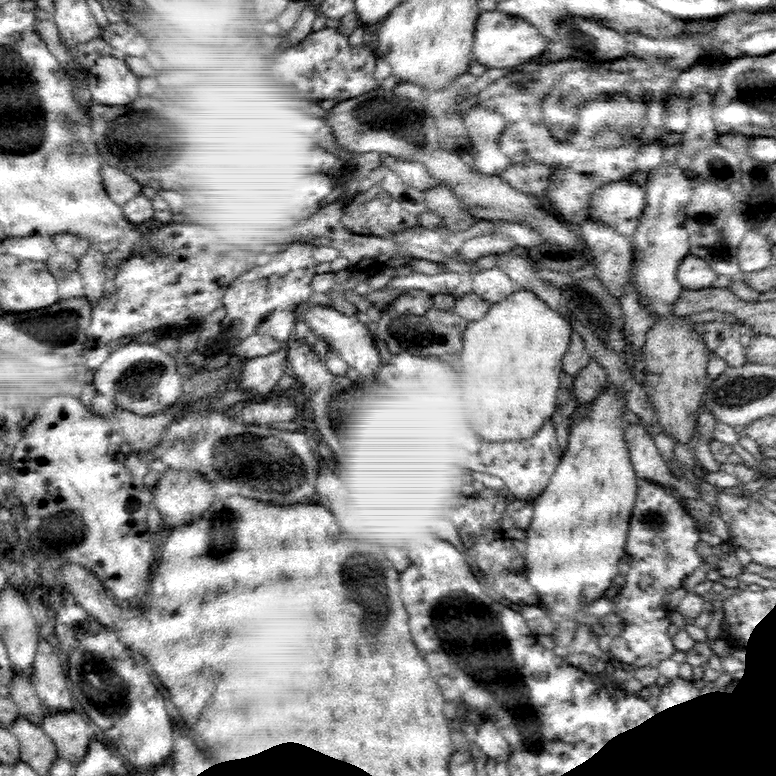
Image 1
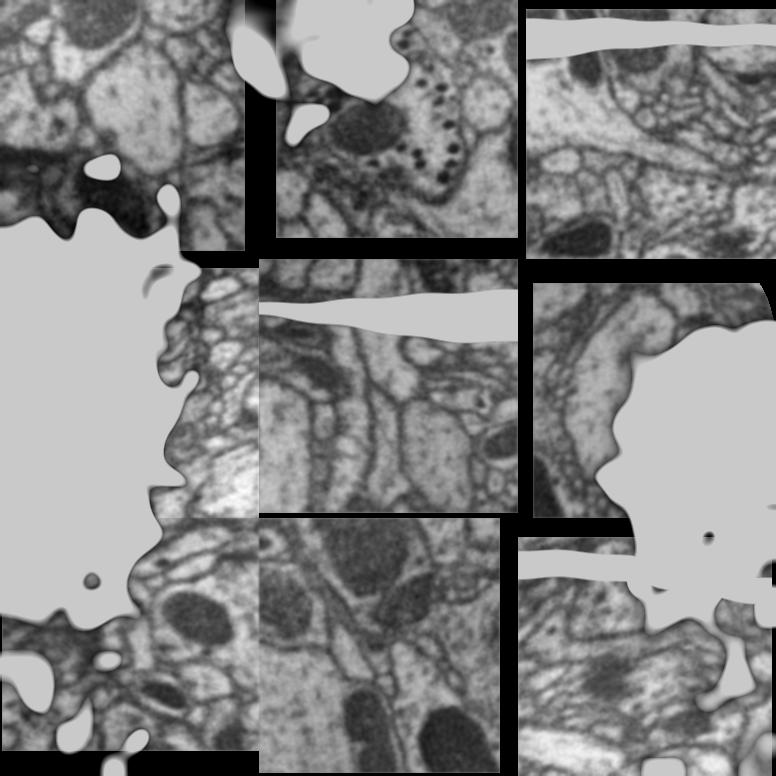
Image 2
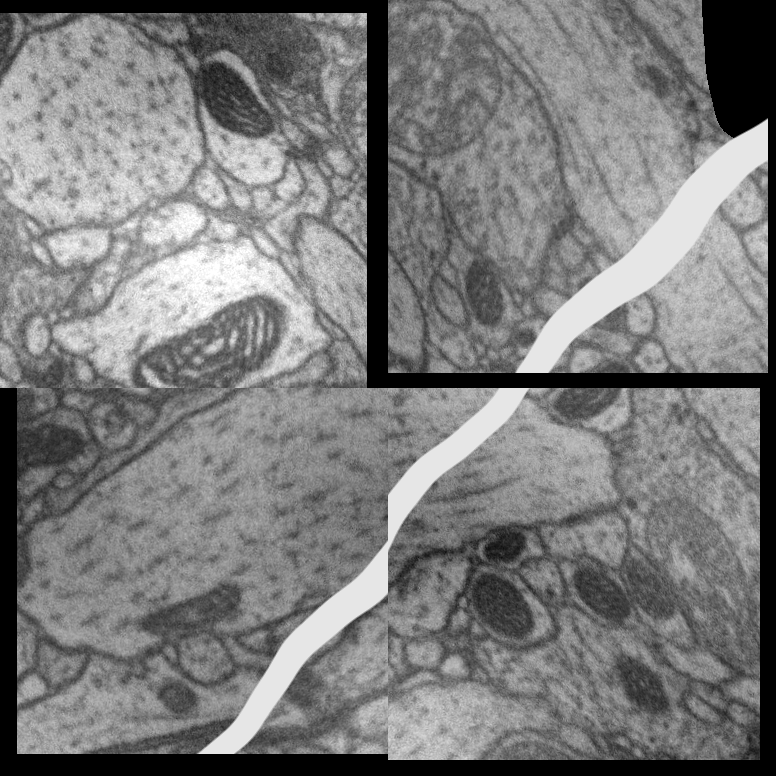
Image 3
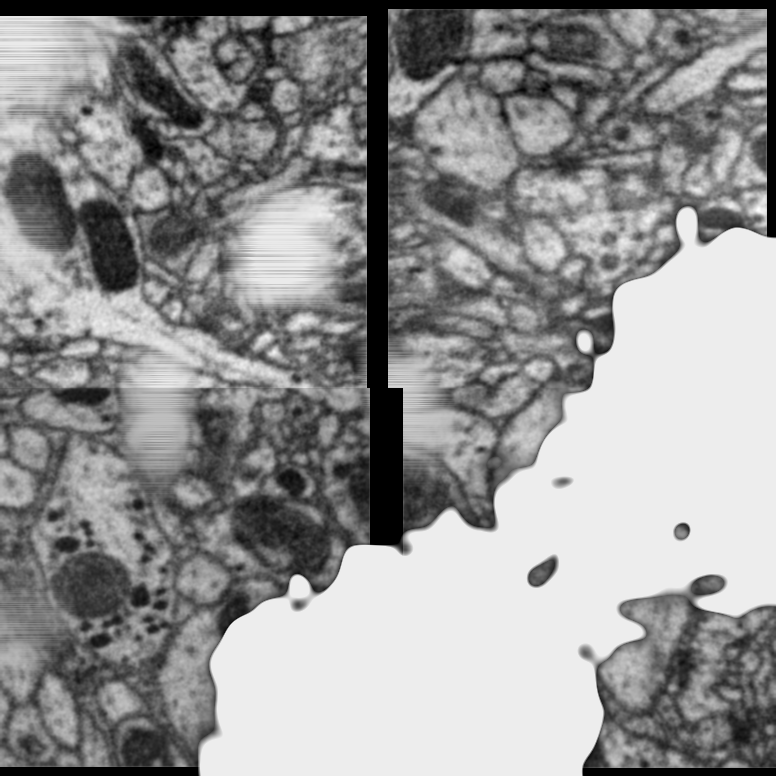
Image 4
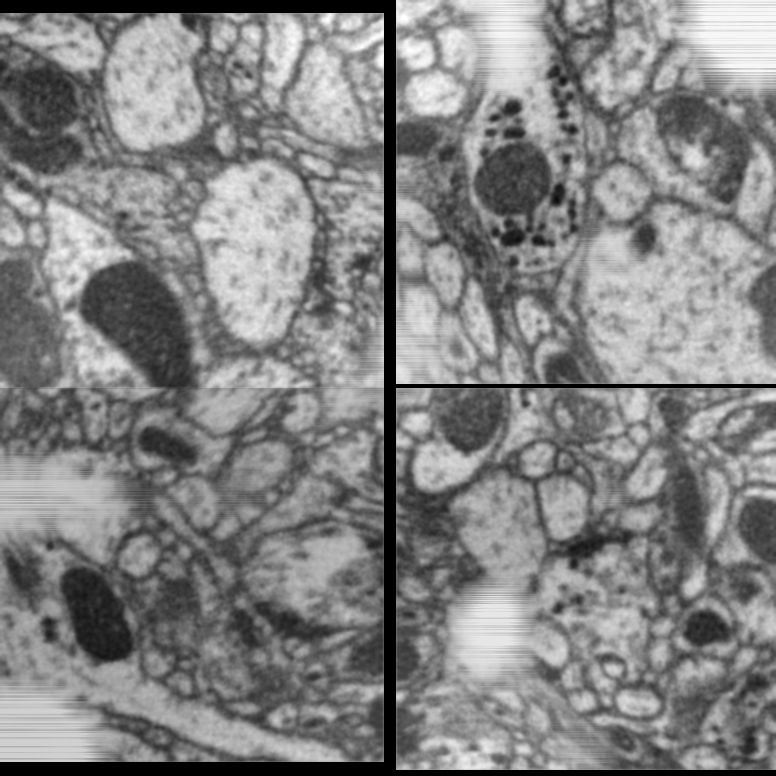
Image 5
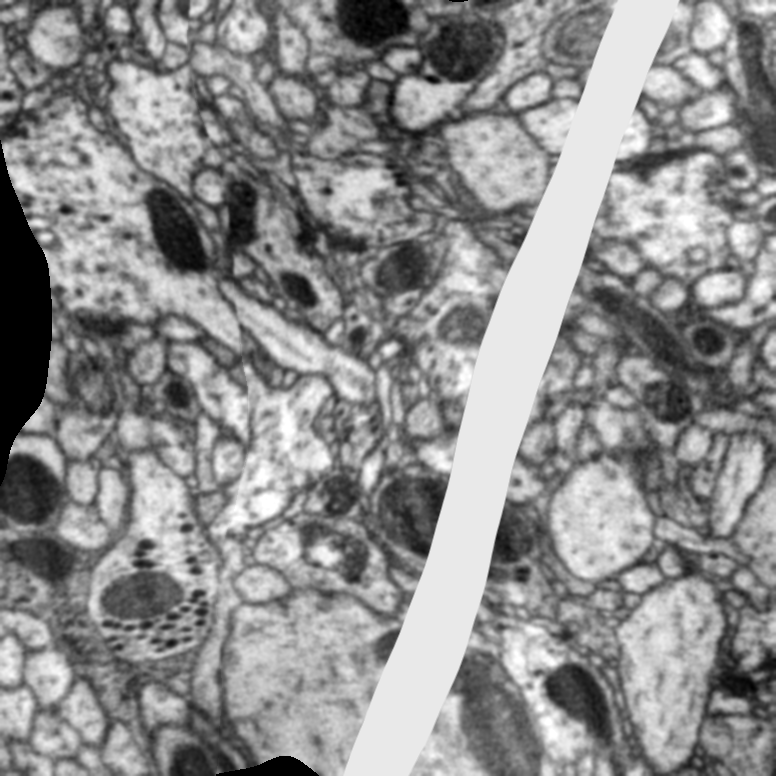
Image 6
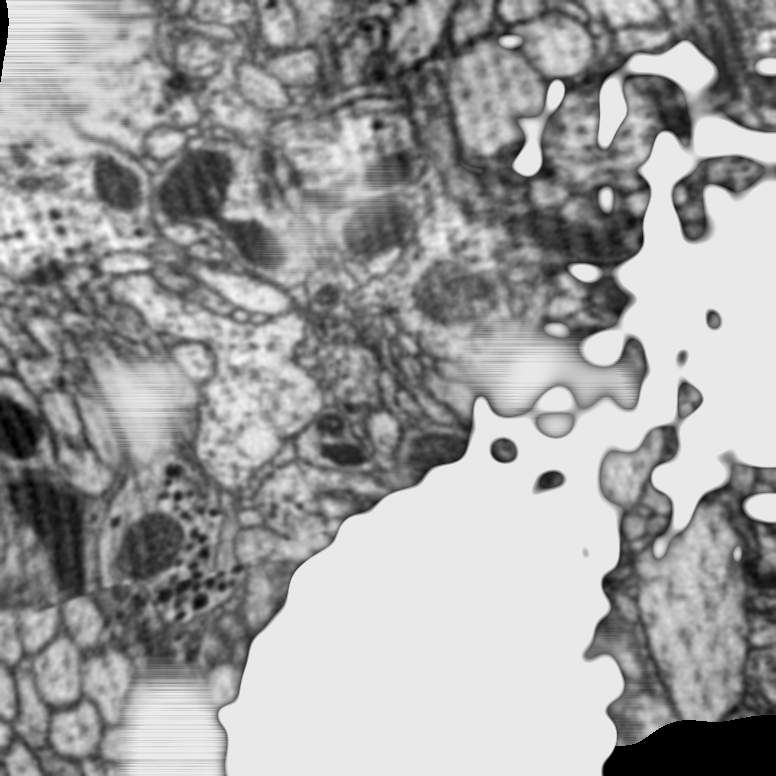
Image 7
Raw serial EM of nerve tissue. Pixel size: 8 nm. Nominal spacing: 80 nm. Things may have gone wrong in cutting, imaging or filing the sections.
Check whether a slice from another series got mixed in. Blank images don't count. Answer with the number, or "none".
3

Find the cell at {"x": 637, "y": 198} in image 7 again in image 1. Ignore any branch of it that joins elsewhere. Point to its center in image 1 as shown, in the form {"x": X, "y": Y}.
{"x": 619, "y": 206}

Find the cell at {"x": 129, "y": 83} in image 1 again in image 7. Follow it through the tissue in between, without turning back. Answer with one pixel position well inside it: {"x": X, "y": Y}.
{"x": 163, "y": 144}

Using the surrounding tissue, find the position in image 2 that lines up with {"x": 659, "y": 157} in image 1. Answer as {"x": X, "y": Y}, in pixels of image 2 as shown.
{"x": 110, "y": 689}

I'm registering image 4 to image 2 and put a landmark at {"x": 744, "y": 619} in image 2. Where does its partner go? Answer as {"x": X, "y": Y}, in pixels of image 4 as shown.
{"x": 540, "y": 320}

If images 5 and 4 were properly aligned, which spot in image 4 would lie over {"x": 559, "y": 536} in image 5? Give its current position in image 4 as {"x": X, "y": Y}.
{"x": 534, "y": 153}

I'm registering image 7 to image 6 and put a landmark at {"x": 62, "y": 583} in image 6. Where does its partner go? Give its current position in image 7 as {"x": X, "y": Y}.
{"x": 73, "y": 539}

